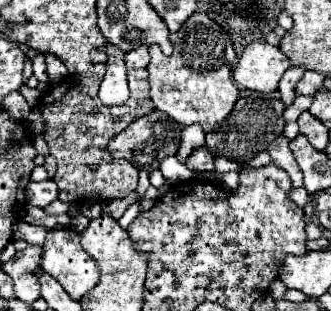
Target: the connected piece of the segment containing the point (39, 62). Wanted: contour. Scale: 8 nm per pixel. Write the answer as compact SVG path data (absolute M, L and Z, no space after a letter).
M37 55L37 57L33 59L33 77L35 77L37 81L43 81L43 83L49 81L47 67L45 67L45 57L43 57L43 55Z

